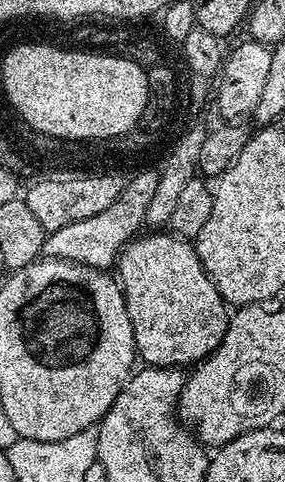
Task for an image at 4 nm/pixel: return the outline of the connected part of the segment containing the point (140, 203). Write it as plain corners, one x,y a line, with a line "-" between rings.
139,173
119,193
119,201
114,201
108,209
103,209
103,213
87,217
87,221
75,221
75,225
63,225
63,229
48,232
45,236
44,254
50,259
66,259
88,267
112,268
124,251
125,244
142,230
147,205
151,205
151,197
155,197
156,184
157,173

